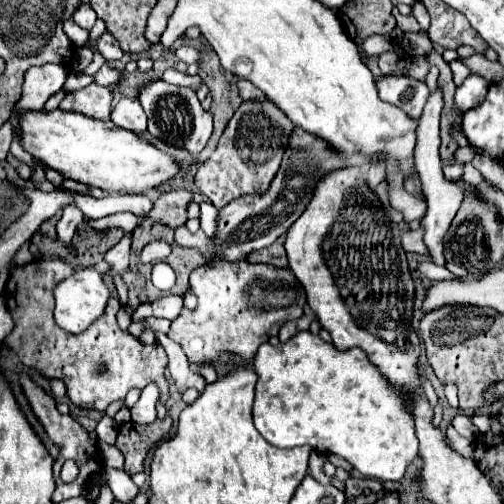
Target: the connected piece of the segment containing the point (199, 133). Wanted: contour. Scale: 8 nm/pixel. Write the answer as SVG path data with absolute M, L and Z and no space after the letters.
M153 81L139 91L139 101L143 111L147 113L147 121L149 121L147 131L153 137L159 137L191 153L199 153L207 145L207 139L211 137L213 131L213 117L201 107L193 89L169 85L165 81Z

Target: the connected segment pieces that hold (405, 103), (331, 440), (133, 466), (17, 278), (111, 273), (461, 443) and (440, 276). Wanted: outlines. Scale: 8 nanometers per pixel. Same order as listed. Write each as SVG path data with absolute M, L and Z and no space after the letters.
M383 75L377 81L377 89L383 101L397 105L413 119L421 117L421 111L429 93L429 87L423 81L417 81L409 75L399 75L399 77Z
M301 331L297 335L293 335L287 343L283 345L271 345L271 343L263 343L253 359L253 369L259 377L257 381L257 389L255 389L255 403L253 403L253 421L257 431L275 447L299 447L299 445L309 445L315 451L323 453L323 455L339 455L343 459L347 459L355 471L359 471L363 477L369 479L379 479L379 481L399 481L407 467L413 463L413 459L417 457L417 449L419 449L419 439L415 435L415 417L409 409L409 393L403 389L397 389L393 383L389 383L381 371L365 357L365 353L361 349L349 349L349 351L339 351L333 347L333 343L323 341L319 335L313 335L311 331Z
M171 417L157 419L151 425L137 425L137 423L123 423L119 425L115 447L121 449L125 457L125 473L135 475L143 471L143 461L147 451L161 439L169 435Z
M39 259L39 261L31 261L29 265L15 269L5 285L5 301L7 301L7 309L13 317L13 331L9 333L9 337L5 339L5 345L15 351L21 359L23 365L37 369L41 375L45 377L57 377L63 379L67 385L67 395L69 399L83 409L97 409L97 411L105 411L107 405L111 405L113 401L121 401L125 399L129 389L143 389L149 383L155 383L159 387L159 401L165 405L169 399L169 383L165 377L165 369L167 369L167 355L163 351L163 347L159 343L153 345L143 345L139 343L139 339L131 337L129 333L121 331L117 327L117 311L119 311L119 301L115 297L109 299L105 313L93 321L89 325L89 329L85 329L79 335L67 333L63 331L55 319L53 319L53 307L55 307L55 299L53 299L53 285L57 281L62 281L65 277L69 277L73 273L73 267L69 263L63 263L59 259Z
M123 237L115 247L111 247L105 253L105 263L109 265L109 271L103 275L103 281L109 287L115 287L113 279L117 275L123 275L127 271L127 267L129 267L129 245L131 245L131 239Z
M447 427L447 439L449 439L449 445L451 445L451 449L453 451L459 451L459 453L463 453L463 455L467 455L469 459L473 457L473 441L469 441L469 439L465 439L465 437L461 437L453 427Z
M423 261L419 263L417 269L421 277L430 280L440 281L440 280L459 279L453 273L451 273L446 267L439 267L430 262Z

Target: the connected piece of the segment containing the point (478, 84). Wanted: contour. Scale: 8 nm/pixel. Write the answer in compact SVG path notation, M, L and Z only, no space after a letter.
M469 75L461 87L457 87L455 91L455 109L459 113L467 113L469 109L477 107L483 97L487 95L489 89L489 81L485 81L479 75Z

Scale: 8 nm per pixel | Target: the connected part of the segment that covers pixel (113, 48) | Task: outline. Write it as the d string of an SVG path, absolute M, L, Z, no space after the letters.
M105 31L97 41L87 41L85 47L97 49L107 61L118 60L122 57L122 54L124 54L119 43L115 41L115 37L111 37L109 31Z

